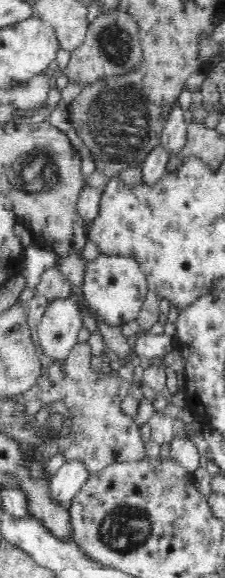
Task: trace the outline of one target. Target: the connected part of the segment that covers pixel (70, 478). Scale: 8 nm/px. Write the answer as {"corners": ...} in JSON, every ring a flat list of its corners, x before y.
{"corners":[[78,462,63,464,58,472,47,480,46,495,54,505,67,509,86,478,88,473]]}

